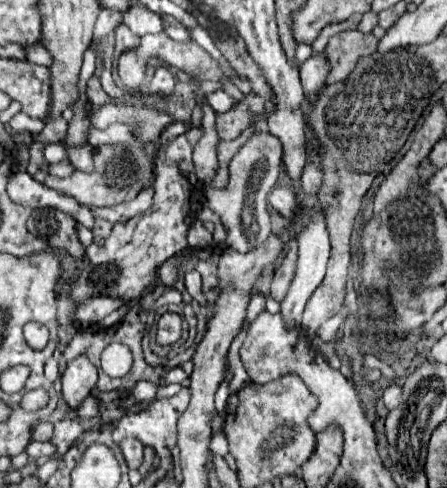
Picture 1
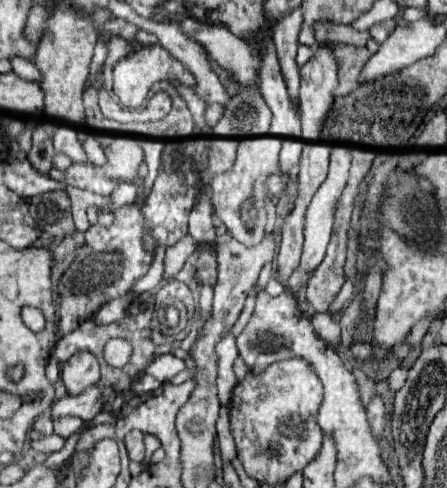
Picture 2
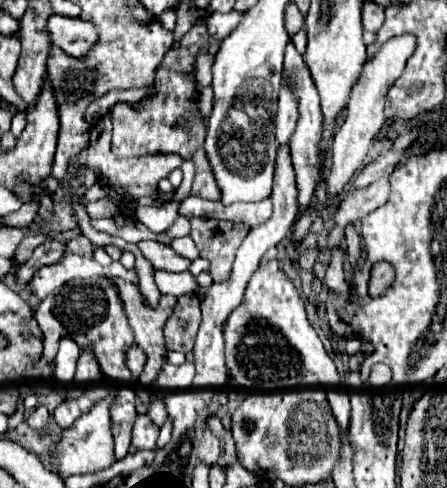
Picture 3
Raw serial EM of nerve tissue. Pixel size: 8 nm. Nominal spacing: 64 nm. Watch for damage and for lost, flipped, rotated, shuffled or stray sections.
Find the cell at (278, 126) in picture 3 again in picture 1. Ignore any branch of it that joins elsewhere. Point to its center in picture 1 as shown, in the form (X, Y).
(254, 171)

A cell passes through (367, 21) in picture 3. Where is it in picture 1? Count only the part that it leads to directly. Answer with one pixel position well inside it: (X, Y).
(387, 18)

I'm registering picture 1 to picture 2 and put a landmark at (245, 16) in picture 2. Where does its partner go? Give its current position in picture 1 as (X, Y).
(246, 8)

